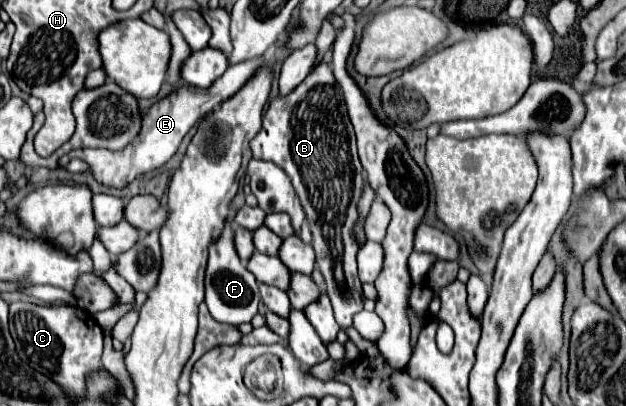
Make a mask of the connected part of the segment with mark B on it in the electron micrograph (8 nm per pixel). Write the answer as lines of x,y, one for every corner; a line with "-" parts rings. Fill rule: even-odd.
325,61
287,97
277,95
269,103
261,131
251,139
251,151
253,159
273,161
291,177
313,231
317,267
325,277
335,321
341,329
353,327
353,315
363,311
365,303
357,277
357,245
351,235
357,221
357,199
363,189
363,167
357,157
355,131
347,117
343,91

